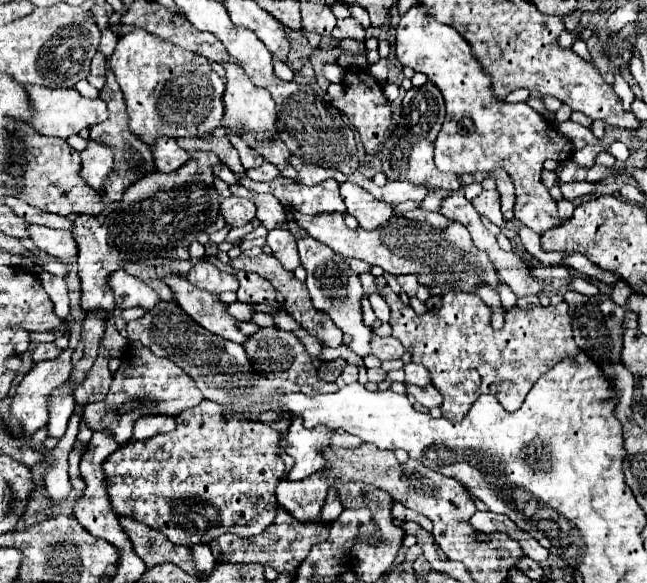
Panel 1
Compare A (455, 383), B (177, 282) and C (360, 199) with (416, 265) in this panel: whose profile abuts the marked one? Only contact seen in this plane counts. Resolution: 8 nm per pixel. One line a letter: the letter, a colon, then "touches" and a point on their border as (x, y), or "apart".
A: touches (460, 290)
B: apart
C: touches (377, 227)

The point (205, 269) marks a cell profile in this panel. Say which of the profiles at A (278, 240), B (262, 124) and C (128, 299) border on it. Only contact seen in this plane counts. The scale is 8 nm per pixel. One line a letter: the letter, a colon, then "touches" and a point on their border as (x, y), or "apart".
A: apart
B: apart
C: apart

